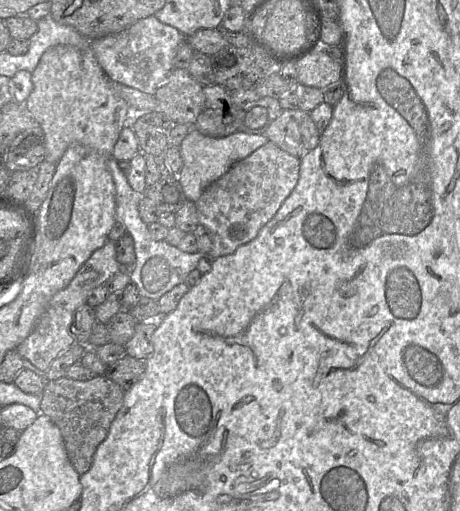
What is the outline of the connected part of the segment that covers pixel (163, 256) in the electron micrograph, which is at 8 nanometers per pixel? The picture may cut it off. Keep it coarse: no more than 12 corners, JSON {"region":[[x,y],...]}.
{"region":[[107,159],[116,221],[134,240],[129,274],[140,296],[157,301],[185,283],[209,254],[155,240],[139,215],[145,194],[119,161]]}

